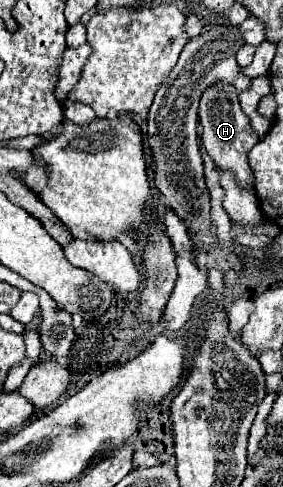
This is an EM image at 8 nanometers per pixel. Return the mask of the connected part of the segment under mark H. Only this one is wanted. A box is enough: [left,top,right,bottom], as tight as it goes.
[199,82,259,192]

